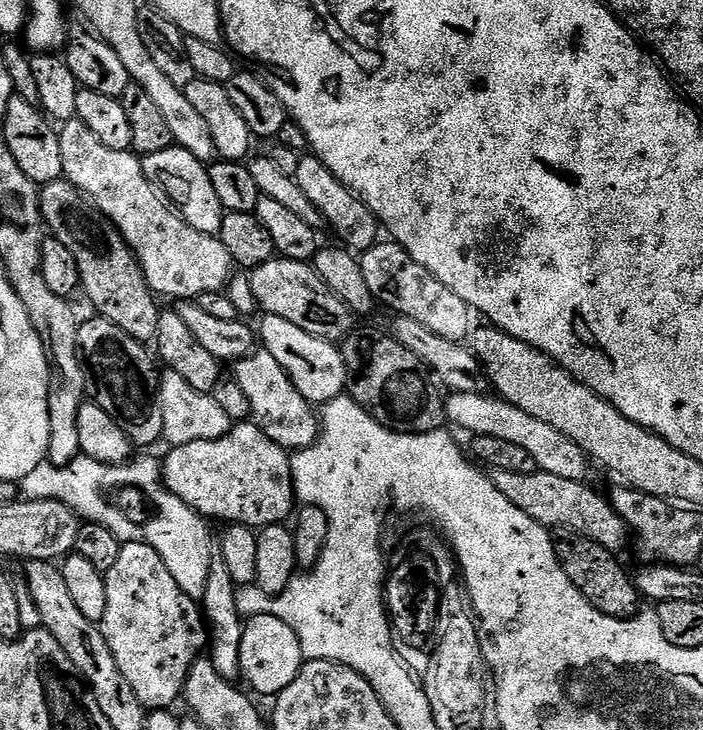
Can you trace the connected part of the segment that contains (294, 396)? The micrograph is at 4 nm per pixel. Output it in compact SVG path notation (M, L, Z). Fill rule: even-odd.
M253 350L247 356L235 361L234 378L246 398L250 398L252 416L255 423L273 440L276 445L285 450L297 450L310 447L318 437L318 416L313 405L294 386L292 379L278 366L278 358L263 350Z

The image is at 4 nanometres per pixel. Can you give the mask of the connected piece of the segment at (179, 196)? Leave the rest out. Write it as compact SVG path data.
M179 146L158 150L158 154L143 157L143 161L146 178L153 180L172 199L176 211L184 217L187 224L194 226L194 230L202 234L219 234L225 210L222 202L218 202L214 185L210 183L209 165L205 161L194 158L190 150Z

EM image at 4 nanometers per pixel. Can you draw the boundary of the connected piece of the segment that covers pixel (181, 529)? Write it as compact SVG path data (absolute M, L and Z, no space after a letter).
M81 454L64 465L56 465L46 458L20 482L20 490L28 500L58 500L75 510L76 515L83 521L98 522L113 531L116 537L123 539L126 519L110 504L107 496L107 490L121 483L143 485L146 489L152 500L153 514L143 525L145 528L142 538L158 552L173 575L174 582L182 587L183 592L187 596L200 598L205 590L210 568L211 527L205 517L186 506L166 487L162 479L162 464L158 458L156 460L152 456L138 456L124 464L104 464Z

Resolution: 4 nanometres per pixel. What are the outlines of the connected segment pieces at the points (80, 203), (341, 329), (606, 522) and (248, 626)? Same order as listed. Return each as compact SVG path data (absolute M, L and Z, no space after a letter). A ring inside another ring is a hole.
M63 178L40 188L40 215L47 231L74 254L78 262L80 288L97 308L103 319L122 326L130 338L141 342L155 341L162 311L152 287L146 282L142 266L132 253L132 247L108 221L106 214L82 190Z
M273 258L262 262L262 266L251 269L250 275L256 303L267 315L286 318L294 322L294 326L306 330L306 334L314 334L333 342L343 341L353 331L352 309L342 302L338 294L329 290L311 263Z
M495 470L494 479L498 490L502 490L502 494L506 494L506 498L510 498L510 502L514 502L514 506L518 506L518 510L530 514L530 518L534 518L534 522L543 524L549 530L564 527L564 530L590 538L594 542L598 542L598 546L617 554L623 553L624 543L629 543L629 530L622 522L620 515L614 510L609 497L607 495L599 496L594 489L587 488L589 485L585 481L558 478L555 474L546 474L539 470L530 474L510 474L510 470Z
M273 616L251 617L243 627L240 658L243 679L248 679L247 687L253 693L261 692L264 696L275 698L282 690L286 690L286 686L290 686L290 682L294 682L294 678L298 678L306 663L298 634L294 634L294 630L290 630L290 626L282 622L282 618Z

